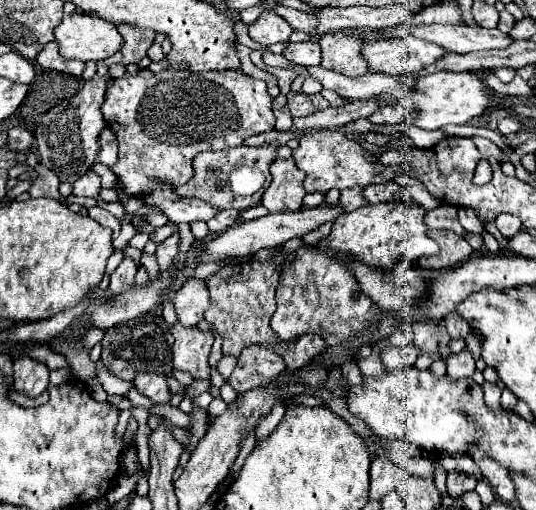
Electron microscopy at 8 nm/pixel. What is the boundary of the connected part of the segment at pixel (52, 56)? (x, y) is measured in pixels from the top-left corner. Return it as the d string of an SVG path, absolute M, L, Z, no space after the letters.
M55 41L47 43L47 45L43 47L43 51L37 55L35 61L37 61L41 67L45 67L45 69L69 73L69 75L75 75L75 77L81 77L81 73L83 73L83 69L85 69L85 63L81 63L81 61L63 59L61 53L59 53L59 47L55 45Z

